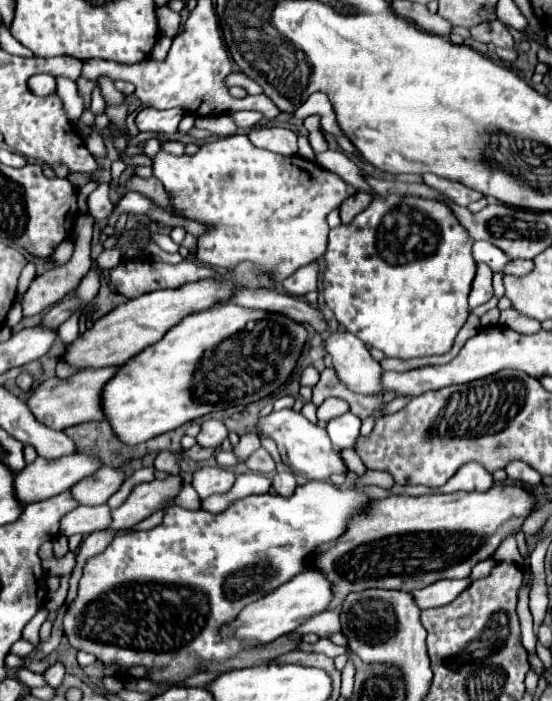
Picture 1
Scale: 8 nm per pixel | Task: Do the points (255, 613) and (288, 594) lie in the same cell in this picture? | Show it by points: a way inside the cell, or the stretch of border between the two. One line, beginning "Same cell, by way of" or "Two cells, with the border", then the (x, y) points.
Same cell, by way of (276, 613)

